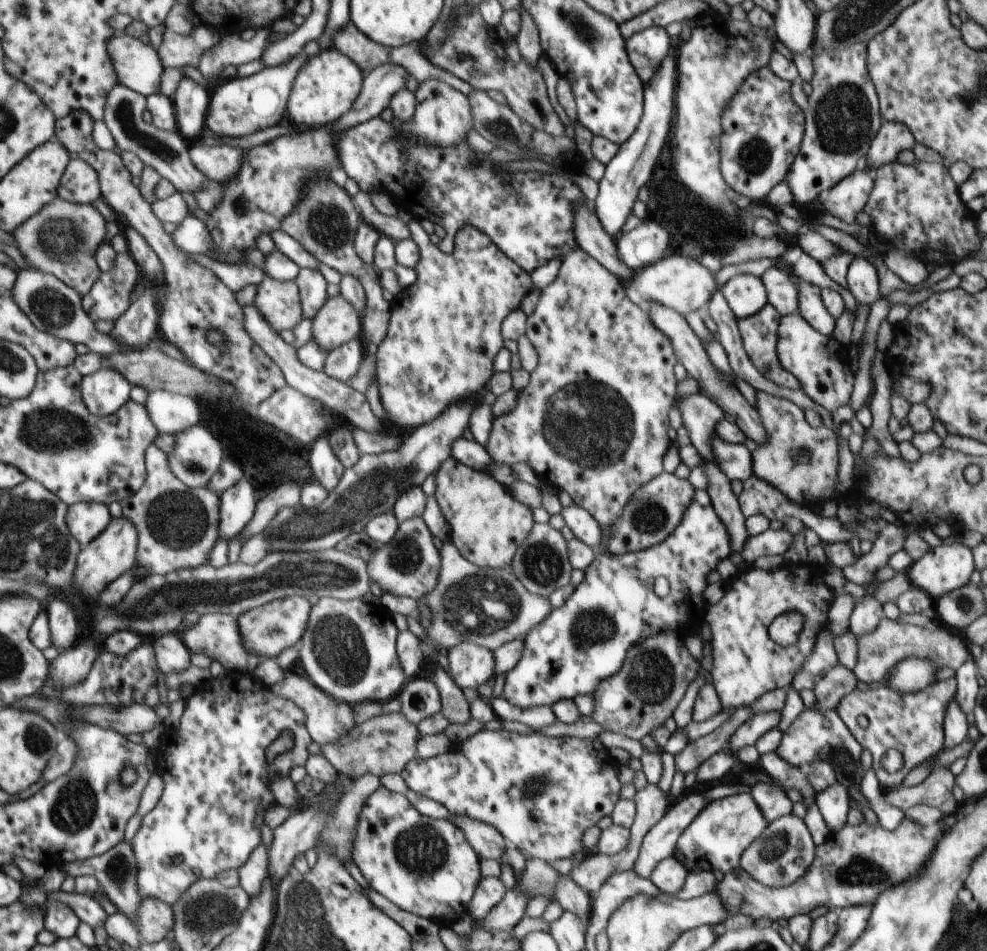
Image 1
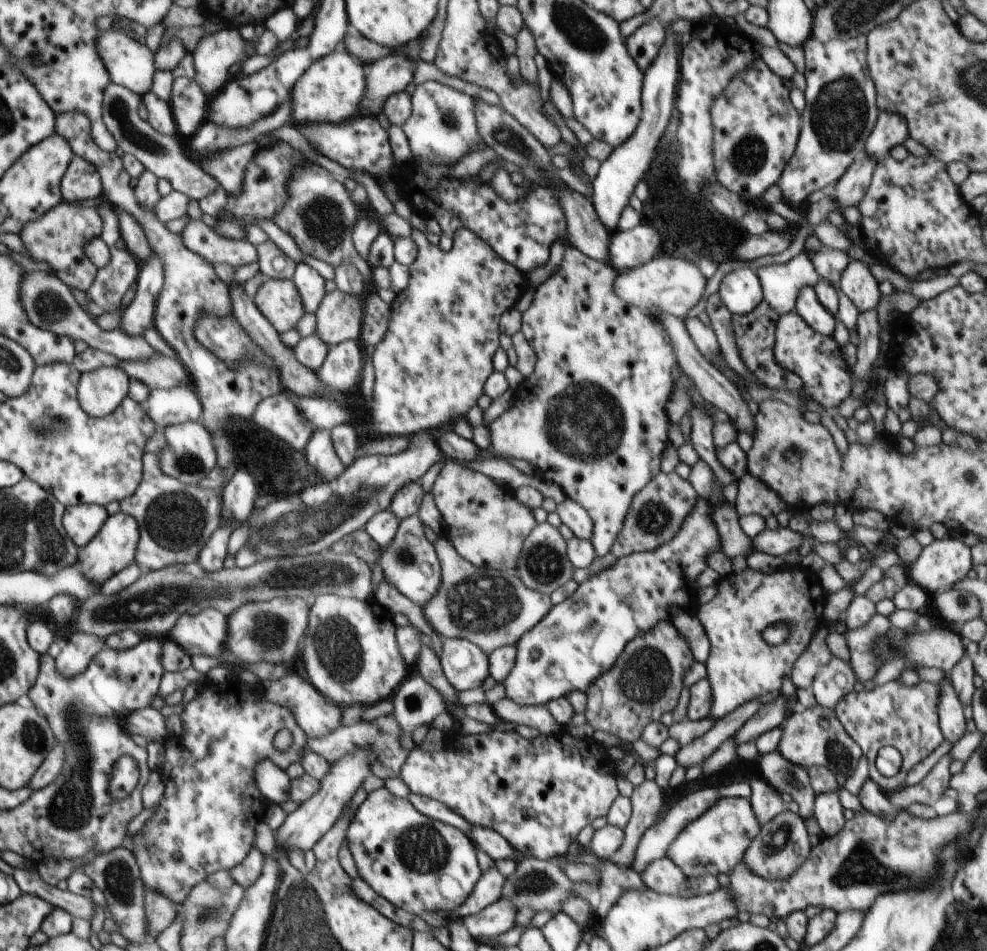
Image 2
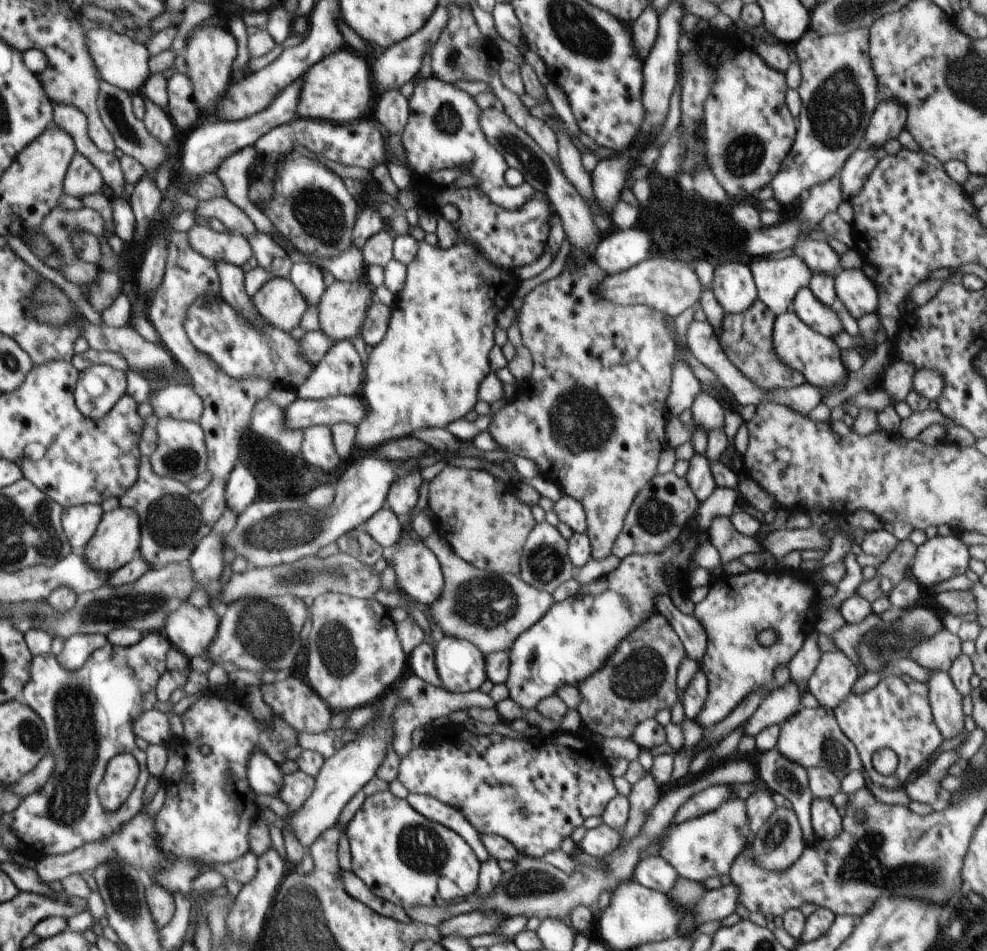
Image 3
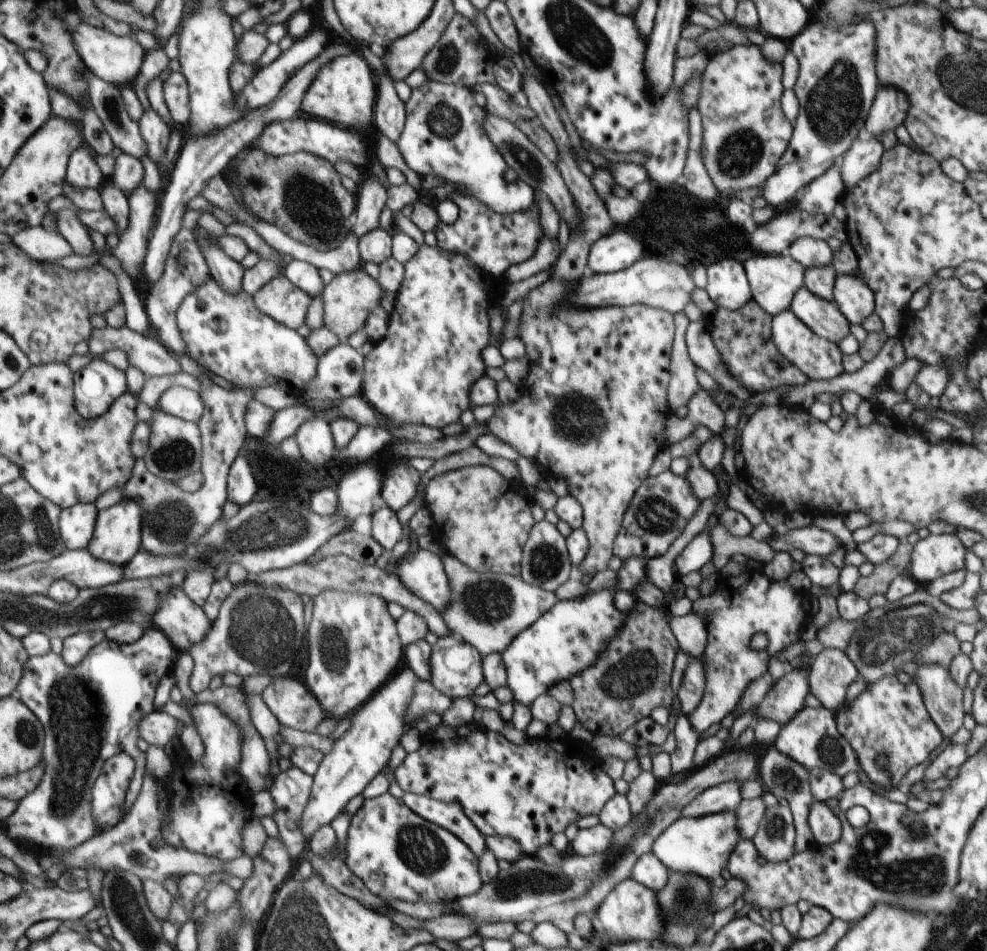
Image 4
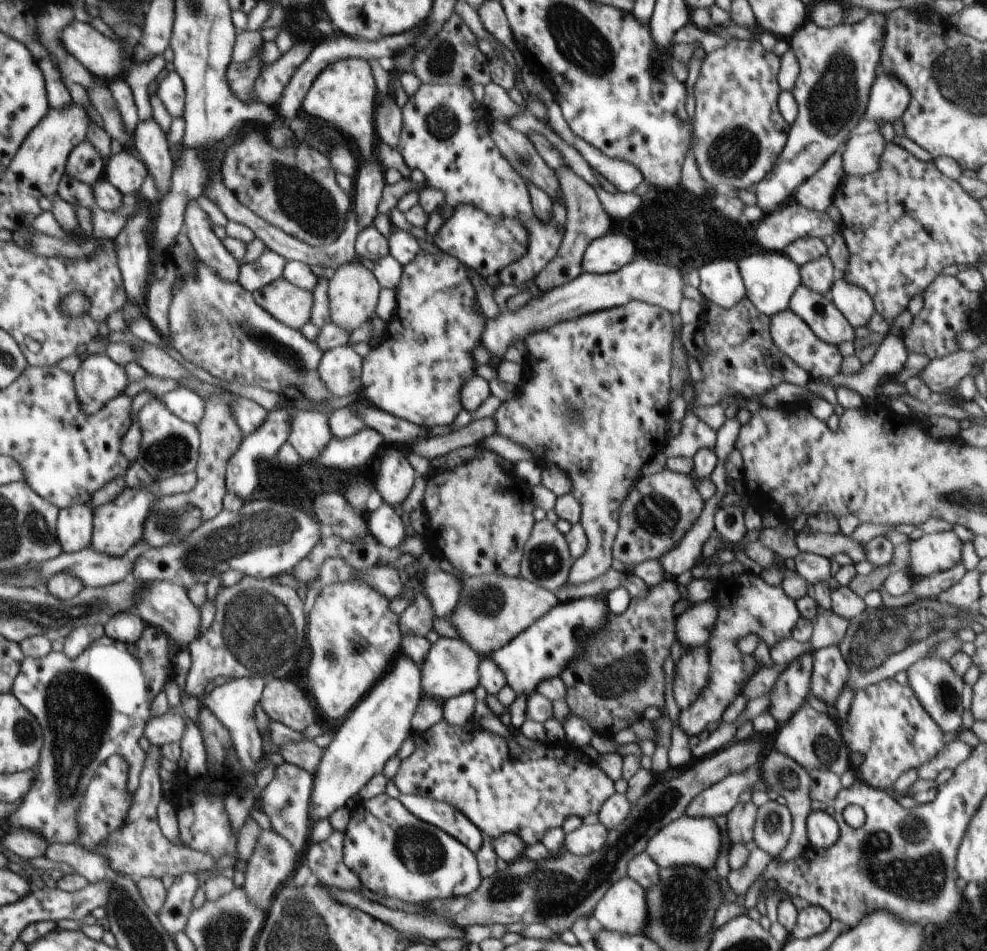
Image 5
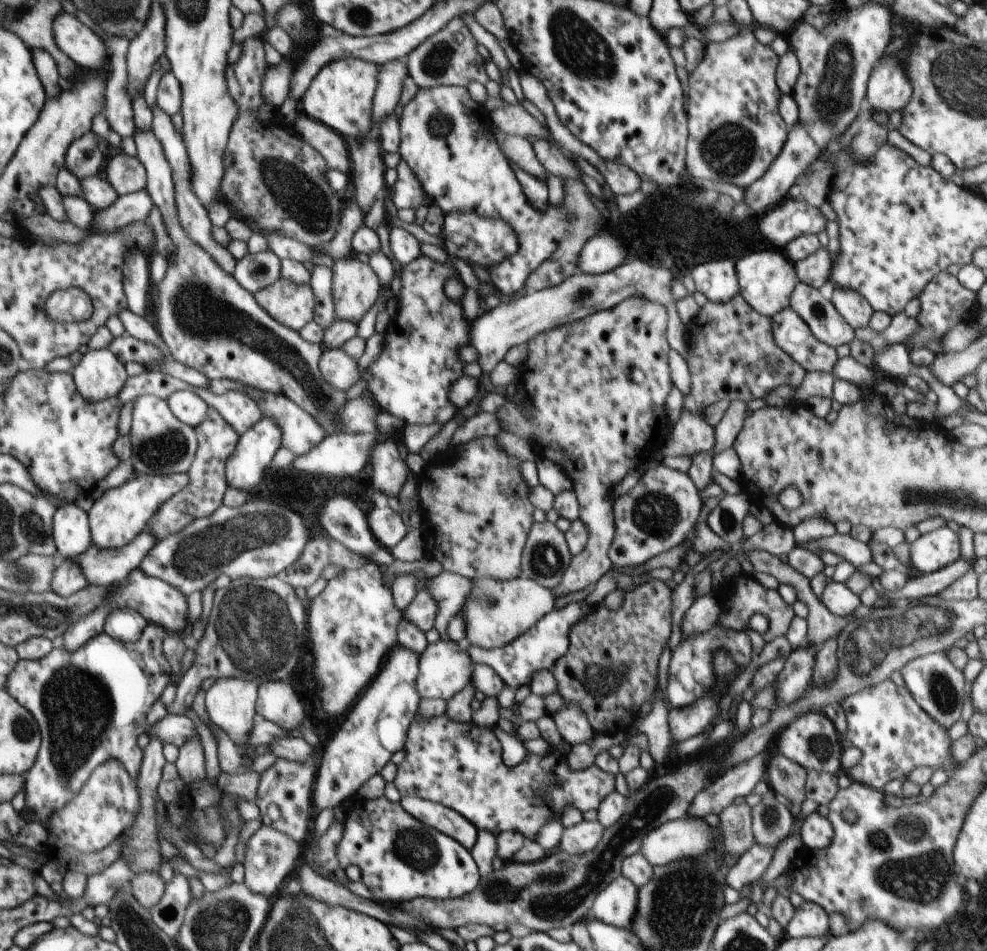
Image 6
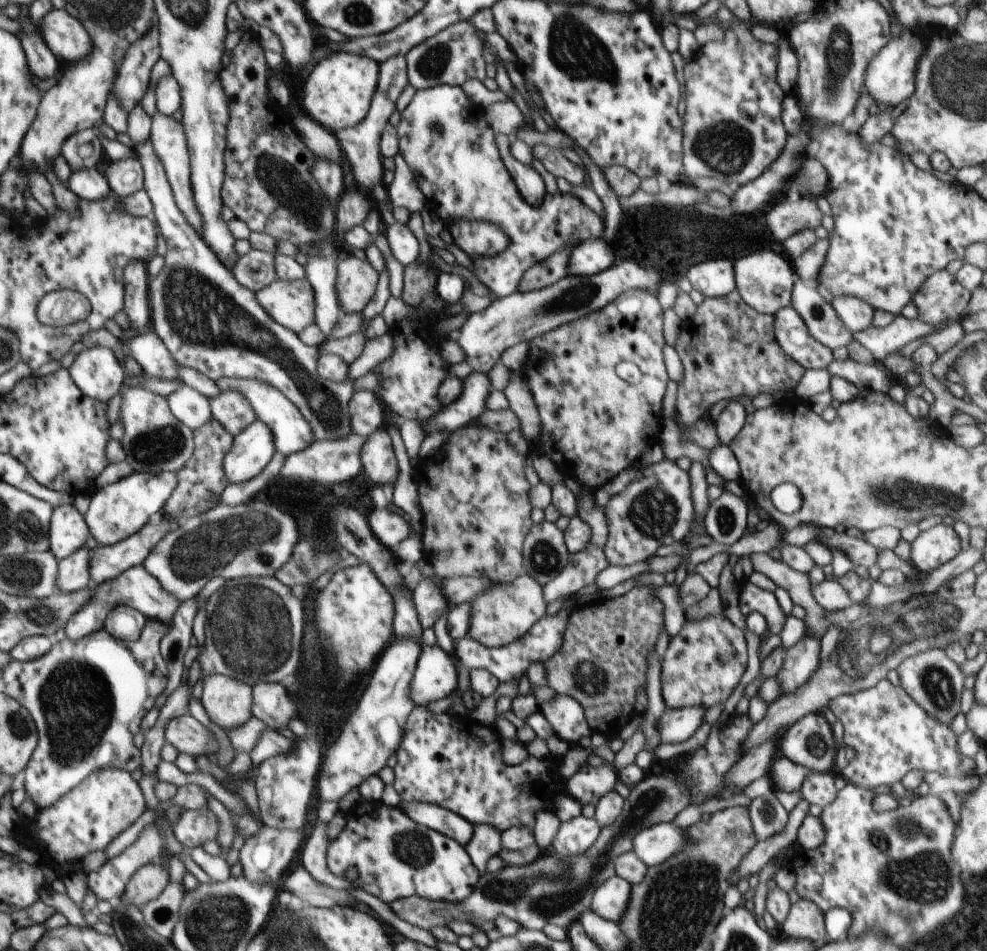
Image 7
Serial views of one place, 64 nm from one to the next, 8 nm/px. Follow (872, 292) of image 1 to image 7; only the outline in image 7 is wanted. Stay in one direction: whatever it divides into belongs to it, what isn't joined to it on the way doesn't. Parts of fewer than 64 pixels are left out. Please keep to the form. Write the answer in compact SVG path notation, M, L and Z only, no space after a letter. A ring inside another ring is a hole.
M842 295L834 297L831 305L853 333L859 333L872 325L875 310L866 301L852 295Z

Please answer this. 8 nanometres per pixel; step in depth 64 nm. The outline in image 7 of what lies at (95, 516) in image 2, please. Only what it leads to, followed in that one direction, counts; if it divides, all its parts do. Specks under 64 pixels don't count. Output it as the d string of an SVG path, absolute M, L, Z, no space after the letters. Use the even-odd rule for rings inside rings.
M70 503L54 508L50 526L50 552L60 561L70 557L91 539L86 516Z

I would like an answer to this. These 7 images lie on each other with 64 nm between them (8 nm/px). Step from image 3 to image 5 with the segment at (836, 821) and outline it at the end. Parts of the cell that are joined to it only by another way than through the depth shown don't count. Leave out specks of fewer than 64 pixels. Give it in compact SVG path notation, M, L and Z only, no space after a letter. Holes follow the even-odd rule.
M812 809L807 818L807 833L810 849L831 847L839 837L839 824L824 810Z

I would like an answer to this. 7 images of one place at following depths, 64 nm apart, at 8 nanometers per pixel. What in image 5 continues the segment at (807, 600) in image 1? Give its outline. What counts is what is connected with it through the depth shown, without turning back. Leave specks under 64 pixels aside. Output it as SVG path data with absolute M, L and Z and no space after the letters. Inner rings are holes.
M745 572L733 581L720 581L712 600L718 606L718 616L707 643L710 658L708 686L690 708L680 710L678 718L680 728L690 737L702 734L710 724L721 723L726 708L743 691L744 680L750 679L762 667L754 655L740 654L738 638L758 633L763 635L769 648L774 648L780 640L792 637L792 630L801 617L796 600L788 598L781 585L768 586L760 575L754 573Z

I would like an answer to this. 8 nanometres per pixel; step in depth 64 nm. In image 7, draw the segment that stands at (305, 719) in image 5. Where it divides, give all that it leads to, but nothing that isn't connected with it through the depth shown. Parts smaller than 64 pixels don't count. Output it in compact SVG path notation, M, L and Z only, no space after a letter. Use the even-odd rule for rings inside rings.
M259 682L253 685L251 711L274 731L287 728L290 720L299 716L299 710L283 683Z

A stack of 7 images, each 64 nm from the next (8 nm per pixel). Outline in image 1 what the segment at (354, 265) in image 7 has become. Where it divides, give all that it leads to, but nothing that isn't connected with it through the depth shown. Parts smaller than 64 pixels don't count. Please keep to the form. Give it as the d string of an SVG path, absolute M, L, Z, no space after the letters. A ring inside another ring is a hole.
M342 295L328 298L312 320L312 340L328 354L350 340L360 338L363 330L361 319Z

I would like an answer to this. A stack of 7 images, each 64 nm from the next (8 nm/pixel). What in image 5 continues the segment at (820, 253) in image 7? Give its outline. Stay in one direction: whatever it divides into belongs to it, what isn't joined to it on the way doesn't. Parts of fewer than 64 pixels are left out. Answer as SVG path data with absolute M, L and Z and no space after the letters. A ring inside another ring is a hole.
M828 256L810 260L800 266L801 284L819 294L826 294L834 285L834 266Z

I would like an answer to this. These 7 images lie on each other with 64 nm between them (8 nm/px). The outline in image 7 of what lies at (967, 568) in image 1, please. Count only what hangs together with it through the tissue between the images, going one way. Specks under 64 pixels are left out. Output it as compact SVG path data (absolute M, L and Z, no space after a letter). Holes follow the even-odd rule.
M944 523L929 530L920 531L911 542L911 564L922 572L932 572L949 560L956 558L962 550L958 533Z

